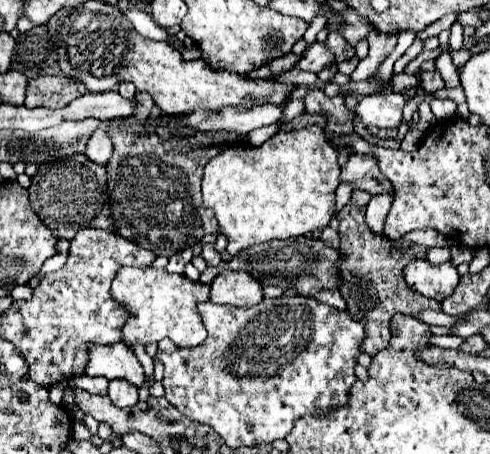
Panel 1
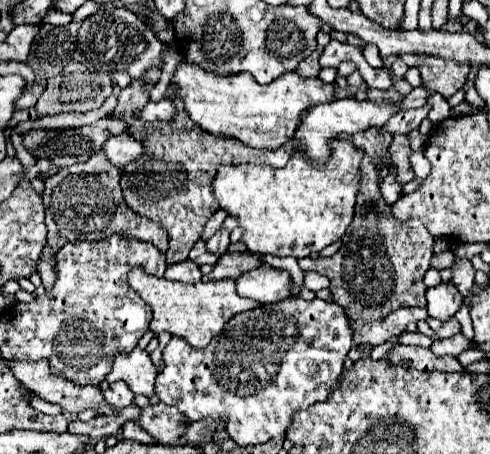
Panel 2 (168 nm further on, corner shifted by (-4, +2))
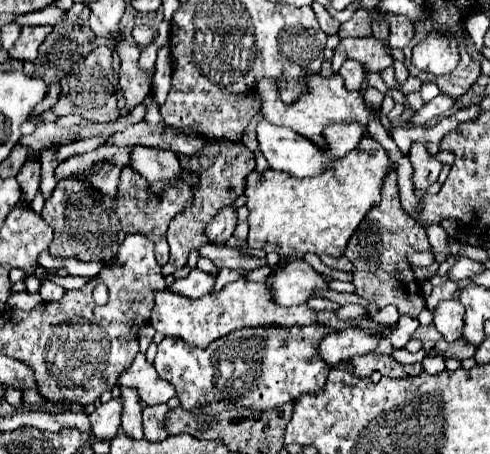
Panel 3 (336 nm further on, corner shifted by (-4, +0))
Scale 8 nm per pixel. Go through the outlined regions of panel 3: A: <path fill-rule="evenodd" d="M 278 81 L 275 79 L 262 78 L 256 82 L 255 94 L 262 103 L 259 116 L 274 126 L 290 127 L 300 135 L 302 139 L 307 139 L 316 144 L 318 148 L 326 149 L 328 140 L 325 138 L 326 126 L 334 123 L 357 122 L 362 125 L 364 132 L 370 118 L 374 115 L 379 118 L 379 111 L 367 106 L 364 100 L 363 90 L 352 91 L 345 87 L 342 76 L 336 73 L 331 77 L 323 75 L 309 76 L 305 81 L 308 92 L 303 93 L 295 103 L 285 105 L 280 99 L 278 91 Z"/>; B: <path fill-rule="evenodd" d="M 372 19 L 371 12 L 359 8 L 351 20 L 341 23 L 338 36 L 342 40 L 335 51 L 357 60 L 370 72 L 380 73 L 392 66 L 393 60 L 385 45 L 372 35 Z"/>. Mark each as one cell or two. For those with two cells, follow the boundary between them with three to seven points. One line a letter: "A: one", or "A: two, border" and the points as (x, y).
A: one
B: two, border (371, 35), (362, 37), (349, 36), (342, 39)

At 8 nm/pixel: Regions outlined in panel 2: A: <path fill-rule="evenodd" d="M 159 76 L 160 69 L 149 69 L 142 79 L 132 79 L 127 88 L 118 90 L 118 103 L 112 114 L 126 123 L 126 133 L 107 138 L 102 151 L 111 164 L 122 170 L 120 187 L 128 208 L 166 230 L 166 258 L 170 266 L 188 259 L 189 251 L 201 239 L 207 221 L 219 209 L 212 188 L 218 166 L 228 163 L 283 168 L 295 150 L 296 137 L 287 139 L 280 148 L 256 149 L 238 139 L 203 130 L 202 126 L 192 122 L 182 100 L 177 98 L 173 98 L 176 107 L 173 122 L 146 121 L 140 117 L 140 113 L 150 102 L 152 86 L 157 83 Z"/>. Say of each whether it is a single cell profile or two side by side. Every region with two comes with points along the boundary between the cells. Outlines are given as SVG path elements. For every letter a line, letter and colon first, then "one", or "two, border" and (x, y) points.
A: two, border (126, 133), (135, 137), (141, 143), (144, 151), (139, 157), (129, 160), (120, 167)

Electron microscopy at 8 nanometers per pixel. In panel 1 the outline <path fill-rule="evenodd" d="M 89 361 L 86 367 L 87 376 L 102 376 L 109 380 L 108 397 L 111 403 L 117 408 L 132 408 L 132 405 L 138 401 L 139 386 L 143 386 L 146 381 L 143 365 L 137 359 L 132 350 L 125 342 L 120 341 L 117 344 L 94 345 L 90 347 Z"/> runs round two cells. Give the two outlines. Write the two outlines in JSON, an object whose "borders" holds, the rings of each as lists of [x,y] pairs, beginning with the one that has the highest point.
{"borders":[[[[125,342],[117,344],[94,345],[90,347],[87,376],[102,376],[107,380],[122,379],[134,384],[136,388],[146,381],[143,365]]],[[[111,380],[108,387],[108,397],[117,408],[132,408],[132,405],[138,401],[137,389],[127,380]]]]}

